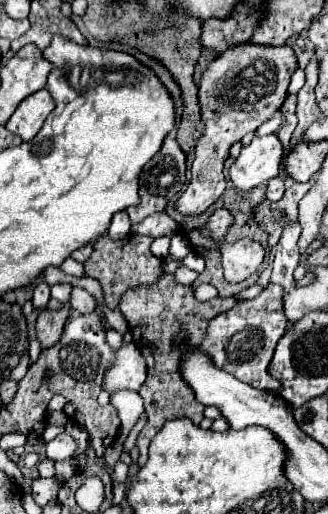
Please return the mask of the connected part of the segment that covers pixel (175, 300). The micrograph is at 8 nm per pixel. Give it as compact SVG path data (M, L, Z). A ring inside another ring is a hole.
M164 274L154 286L138 286L122 296L118 310L128 320L134 344L138 346L148 368L146 382L140 388L140 396L144 398L144 412L148 416L146 426L136 438L136 446L140 450L140 460L138 460L140 464L144 464L148 458L148 444L152 436L166 422L188 416L194 424L200 424L200 420L204 418L204 406L198 404L192 388L180 376L182 348L196 350L200 346L208 320L214 318L216 314L230 310L234 304L238 304L238 298L214 298L208 302L200 302L194 298L190 286L180 286L172 282L172 274ZM180 334L186 334L186 338L180 340L178 338Z

